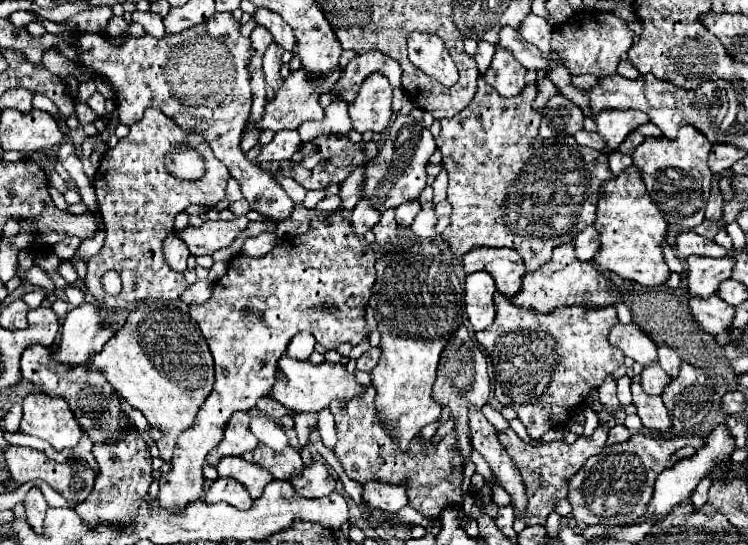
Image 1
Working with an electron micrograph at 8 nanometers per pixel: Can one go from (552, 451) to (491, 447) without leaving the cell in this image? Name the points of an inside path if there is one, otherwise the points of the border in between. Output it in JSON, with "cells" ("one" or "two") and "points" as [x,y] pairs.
{"cells":"two","points":[[498,432],[501,444],[507,450],[515,466],[520,470],[524,487],[527,491],[527,509],[523,516],[516,514]]}

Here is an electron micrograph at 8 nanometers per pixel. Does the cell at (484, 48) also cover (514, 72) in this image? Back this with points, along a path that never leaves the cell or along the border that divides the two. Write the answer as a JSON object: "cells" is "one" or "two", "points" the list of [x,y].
{"cells":"two","points":[[482,75],[485,74],[485,72],[490,68],[497,46]]}

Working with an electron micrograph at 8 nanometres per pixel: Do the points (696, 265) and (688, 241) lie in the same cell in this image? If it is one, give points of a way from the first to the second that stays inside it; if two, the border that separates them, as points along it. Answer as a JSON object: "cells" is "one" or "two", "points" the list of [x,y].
{"cells":"two","points":[[683,260],[687,259],[689,256],[694,255],[711,257],[716,259],[728,256]]}

